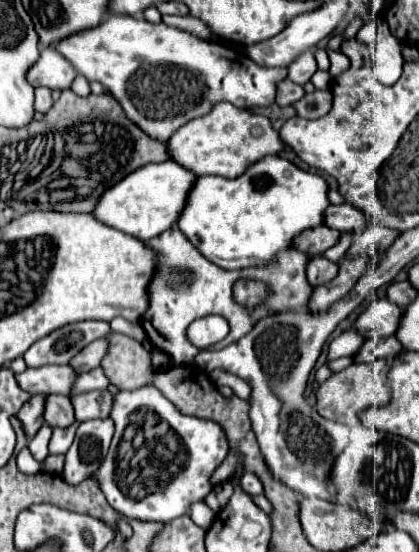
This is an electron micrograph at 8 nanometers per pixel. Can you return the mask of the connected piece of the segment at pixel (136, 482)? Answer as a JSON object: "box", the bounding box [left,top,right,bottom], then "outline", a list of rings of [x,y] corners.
{"box":[96,387,230,523],"outline":[[[156,387],[120,391],[110,413],[116,423],[114,443],[96,479],[108,503],[128,519],[170,523],[190,513],[190,505],[212,491],[212,475],[226,459],[230,445],[218,423],[182,415]]]}

